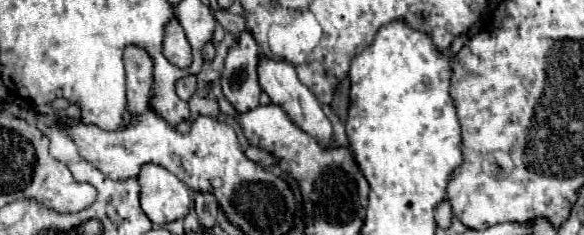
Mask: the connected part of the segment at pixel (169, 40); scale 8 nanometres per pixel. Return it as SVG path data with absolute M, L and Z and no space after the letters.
M175 20L167 24L163 54L171 64L175 64L179 68L187 68L191 64L191 46L189 46L189 42L185 38L183 28Z

